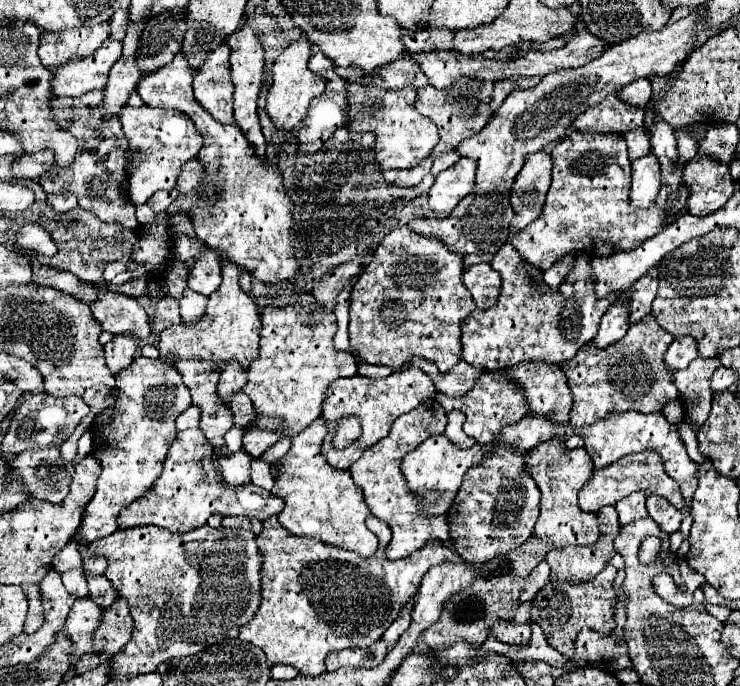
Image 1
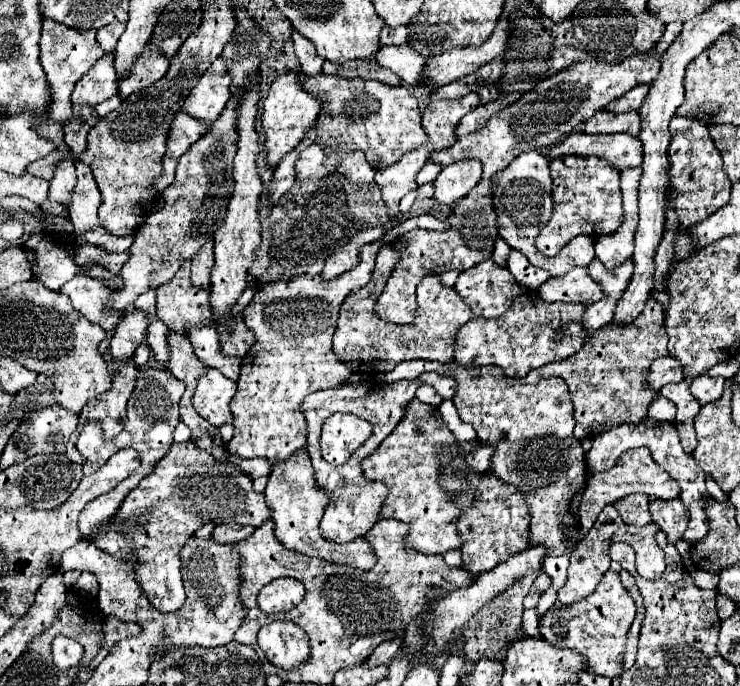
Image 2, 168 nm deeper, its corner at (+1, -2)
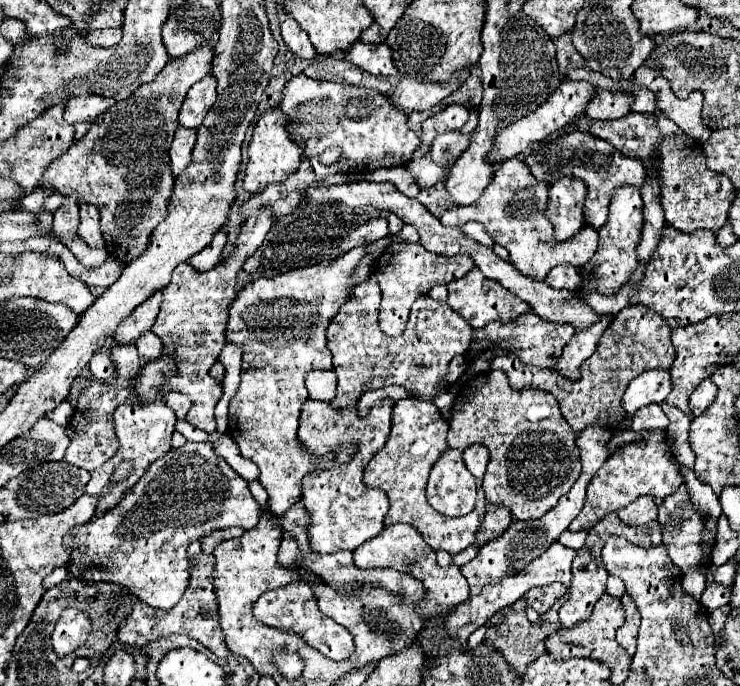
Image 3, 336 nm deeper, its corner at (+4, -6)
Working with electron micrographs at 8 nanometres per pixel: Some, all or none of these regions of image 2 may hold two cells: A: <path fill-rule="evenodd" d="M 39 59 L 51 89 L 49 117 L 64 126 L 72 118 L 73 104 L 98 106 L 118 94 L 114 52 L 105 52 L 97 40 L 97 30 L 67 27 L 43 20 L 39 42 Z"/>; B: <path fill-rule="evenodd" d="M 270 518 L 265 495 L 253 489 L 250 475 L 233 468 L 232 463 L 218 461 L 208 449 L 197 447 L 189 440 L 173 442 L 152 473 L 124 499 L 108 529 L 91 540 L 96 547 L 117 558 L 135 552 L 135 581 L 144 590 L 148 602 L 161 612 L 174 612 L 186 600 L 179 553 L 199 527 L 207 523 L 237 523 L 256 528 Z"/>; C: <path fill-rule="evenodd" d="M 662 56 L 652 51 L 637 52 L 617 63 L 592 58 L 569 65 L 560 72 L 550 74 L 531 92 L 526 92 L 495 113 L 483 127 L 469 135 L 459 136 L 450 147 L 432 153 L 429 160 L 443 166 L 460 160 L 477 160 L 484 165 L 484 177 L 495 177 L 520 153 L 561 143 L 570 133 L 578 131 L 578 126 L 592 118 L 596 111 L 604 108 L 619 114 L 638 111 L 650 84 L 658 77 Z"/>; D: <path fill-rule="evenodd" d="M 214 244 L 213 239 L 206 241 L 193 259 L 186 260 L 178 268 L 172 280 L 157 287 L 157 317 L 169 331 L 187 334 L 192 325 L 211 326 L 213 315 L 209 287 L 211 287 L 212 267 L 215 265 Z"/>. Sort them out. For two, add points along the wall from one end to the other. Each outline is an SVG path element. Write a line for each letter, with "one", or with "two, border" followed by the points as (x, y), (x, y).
A: two, border (105, 52), (73, 86), (70, 95), (70, 100), (73, 103)
B: one
C: two, border (649, 84), (636, 84), (614, 100), (611, 100), (604, 107)
D: two, border (191, 260), (189, 277), (191, 283), (198, 288), (206, 288), (208, 290)

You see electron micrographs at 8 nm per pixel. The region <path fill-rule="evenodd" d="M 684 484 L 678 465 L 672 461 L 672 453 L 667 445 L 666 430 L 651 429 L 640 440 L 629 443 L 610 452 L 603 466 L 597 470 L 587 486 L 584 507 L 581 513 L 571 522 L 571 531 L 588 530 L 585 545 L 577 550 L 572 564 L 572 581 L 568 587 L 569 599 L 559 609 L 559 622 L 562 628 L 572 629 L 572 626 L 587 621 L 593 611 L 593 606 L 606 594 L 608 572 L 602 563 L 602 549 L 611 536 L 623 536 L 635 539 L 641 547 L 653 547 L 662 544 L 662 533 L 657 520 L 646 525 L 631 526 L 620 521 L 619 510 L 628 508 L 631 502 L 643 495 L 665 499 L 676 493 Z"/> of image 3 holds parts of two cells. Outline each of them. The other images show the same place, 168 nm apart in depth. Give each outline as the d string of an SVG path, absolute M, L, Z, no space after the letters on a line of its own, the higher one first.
M651 429L640 440L629 443L610 452L603 466L597 470L587 486L584 507L581 513L571 522L571 531L591 529L608 513L619 512L628 508L631 502L643 495L665 499L676 493L679 486L684 484L678 465L672 461L672 453L667 445L666 430Z
M619 512L608 513L602 517L591 529L588 529L588 536L585 545L577 550L576 557L572 564L572 581L568 587L569 599L559 609L559 622L562 628L572 629L572 626L587 621L593 611L593 606L606 594L608 572L602 563L602 549L611 536L623 536L626 539L635 539L641 547L653 547L662 544L662 533L657 520L650 521L646 525L631 526L620 521Z

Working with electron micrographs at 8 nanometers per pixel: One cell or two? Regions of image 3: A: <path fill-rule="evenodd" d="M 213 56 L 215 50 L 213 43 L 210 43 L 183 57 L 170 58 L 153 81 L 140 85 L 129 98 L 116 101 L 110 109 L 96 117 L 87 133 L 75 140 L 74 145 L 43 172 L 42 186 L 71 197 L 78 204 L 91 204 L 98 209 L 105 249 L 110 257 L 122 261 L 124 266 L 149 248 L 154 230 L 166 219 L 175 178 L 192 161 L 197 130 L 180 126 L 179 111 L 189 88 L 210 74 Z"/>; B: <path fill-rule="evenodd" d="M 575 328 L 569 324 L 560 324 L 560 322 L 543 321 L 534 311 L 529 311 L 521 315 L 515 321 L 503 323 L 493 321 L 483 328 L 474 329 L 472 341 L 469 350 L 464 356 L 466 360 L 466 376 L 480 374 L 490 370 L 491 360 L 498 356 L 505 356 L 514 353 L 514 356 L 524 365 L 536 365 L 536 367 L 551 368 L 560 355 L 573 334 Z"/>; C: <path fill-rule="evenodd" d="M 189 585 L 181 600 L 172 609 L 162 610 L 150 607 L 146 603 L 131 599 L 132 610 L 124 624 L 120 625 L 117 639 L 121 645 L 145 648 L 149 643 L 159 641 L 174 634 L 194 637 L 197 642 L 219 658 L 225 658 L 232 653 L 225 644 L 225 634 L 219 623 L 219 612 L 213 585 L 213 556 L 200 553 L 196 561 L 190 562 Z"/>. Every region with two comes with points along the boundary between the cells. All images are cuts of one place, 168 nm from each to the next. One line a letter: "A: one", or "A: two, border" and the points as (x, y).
A: two, border (179, 125), (174, 131), (169, 148), (169, 163), (174, 178)
B: one
C: one

